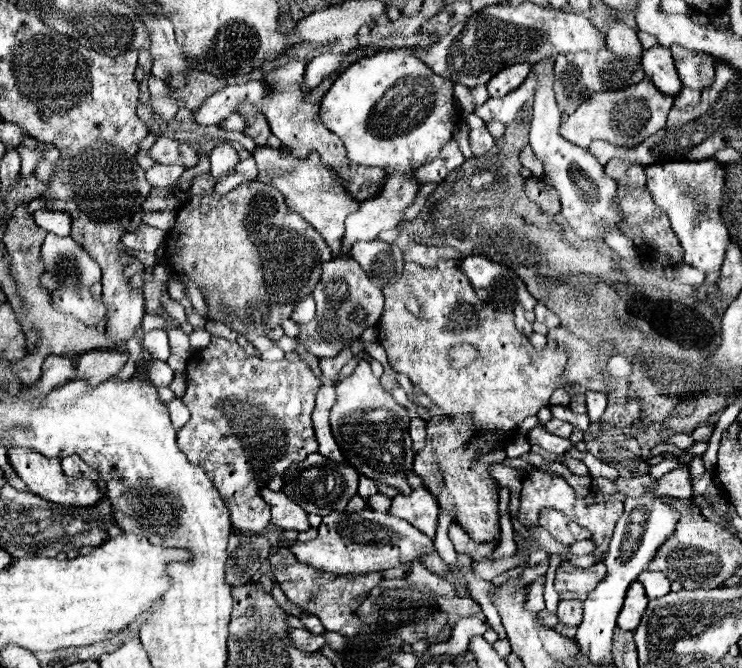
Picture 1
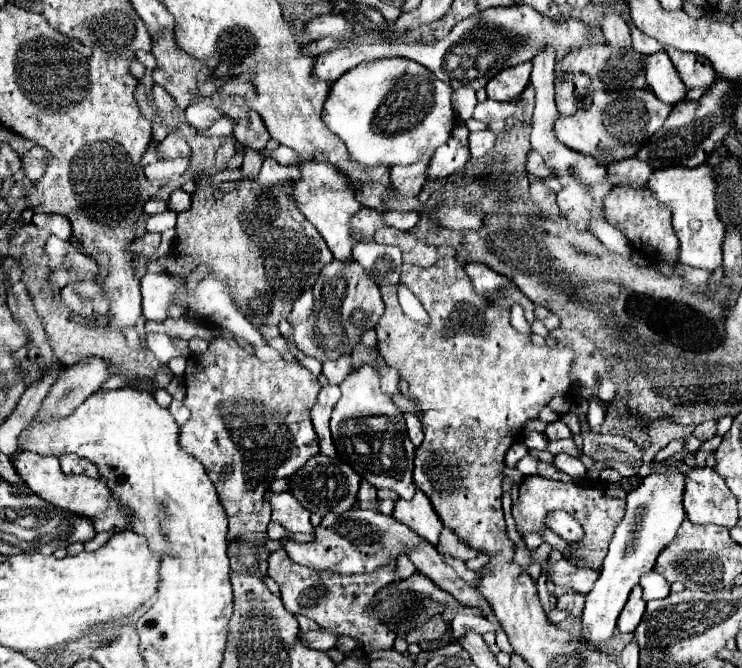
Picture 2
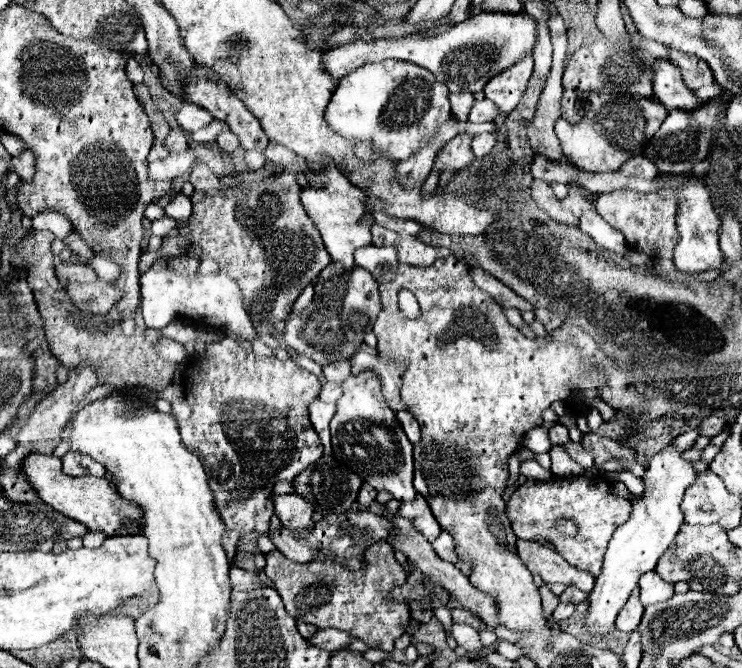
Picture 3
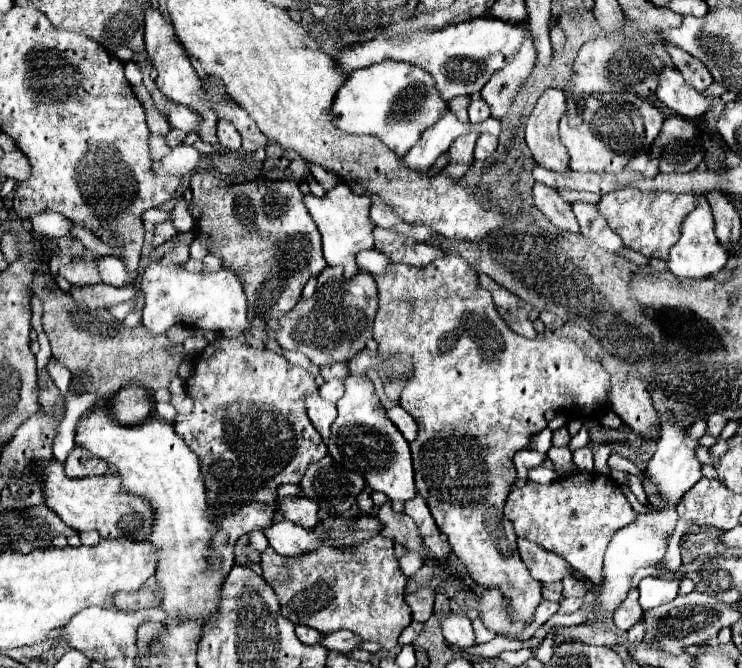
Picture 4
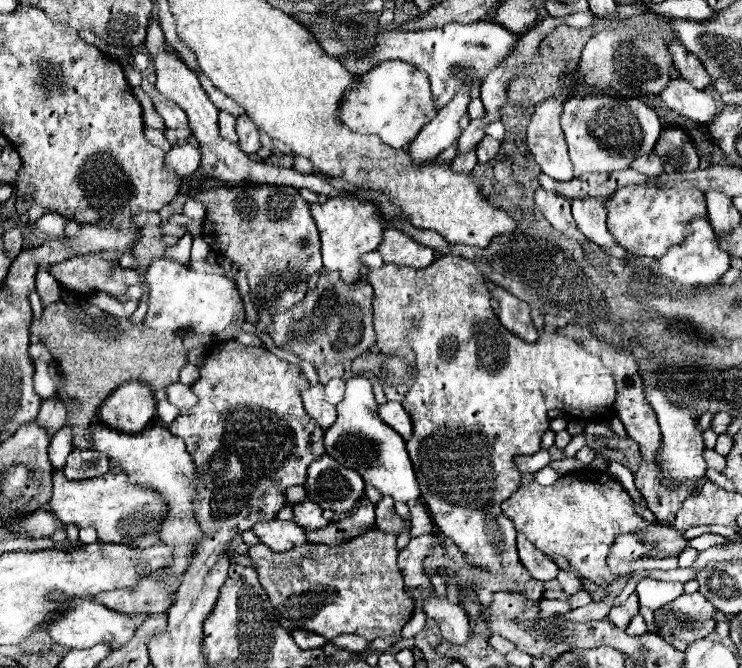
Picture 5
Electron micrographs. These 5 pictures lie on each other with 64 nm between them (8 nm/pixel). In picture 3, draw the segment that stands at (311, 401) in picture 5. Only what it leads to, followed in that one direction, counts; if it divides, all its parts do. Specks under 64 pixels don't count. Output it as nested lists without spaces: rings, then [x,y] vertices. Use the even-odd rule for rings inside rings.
[[[316,398],[310,404],[310,420],[312,420],[312,426],[316,428],[322,444],[326,446],[326,454],[330,454],[330,432],[328,432],[328,424],[334,418],[334,414],[336,414],[336,404],[322,402],[320,398]]]

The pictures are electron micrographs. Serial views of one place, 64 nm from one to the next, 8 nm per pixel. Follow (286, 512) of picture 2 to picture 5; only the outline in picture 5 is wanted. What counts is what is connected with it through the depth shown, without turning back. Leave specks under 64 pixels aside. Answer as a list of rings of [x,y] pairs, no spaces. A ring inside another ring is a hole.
[[[304,500],[298,506],[292,506],[294,510],[294,522],[300,524],[302,528],[310,528],[310,530],[318,530],[318,528],[326,528],[330,522],[322,516],[322,508],[310,500]]]

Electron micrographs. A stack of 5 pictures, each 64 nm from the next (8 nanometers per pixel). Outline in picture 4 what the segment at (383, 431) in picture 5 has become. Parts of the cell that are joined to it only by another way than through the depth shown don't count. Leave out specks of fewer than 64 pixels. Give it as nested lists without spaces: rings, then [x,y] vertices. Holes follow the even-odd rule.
[[[348,376],[344,386],[346,392],[338,400],[338,418],[332,424],[328,438],[328,454],[344,468],[362,474],[372,490],[384,492],[390,500],[406,502],[416,498],[418,490],[414,484],[408,442],[398,428],[386,420],[386,410],[374,392],[374,384],[366,376]]]

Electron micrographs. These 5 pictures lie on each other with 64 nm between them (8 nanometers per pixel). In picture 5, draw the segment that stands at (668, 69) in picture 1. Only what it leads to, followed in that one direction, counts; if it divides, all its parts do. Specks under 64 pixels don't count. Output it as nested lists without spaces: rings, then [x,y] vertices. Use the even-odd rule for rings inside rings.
[[[682,78],[672,80],[662,90],[660,96],[668,108],[676,110],[678,114],[682,114],[694,122],[708,124],[716,116],[714,98],[708,92],[696,90],[692,84],[686,84],[686,80],[682,80]]]

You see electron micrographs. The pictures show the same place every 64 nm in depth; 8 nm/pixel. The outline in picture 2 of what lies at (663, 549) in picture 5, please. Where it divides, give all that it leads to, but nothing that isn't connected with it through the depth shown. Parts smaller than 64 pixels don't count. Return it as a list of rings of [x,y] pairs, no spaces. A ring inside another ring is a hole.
[[[528,476],[522,486],[518,500],[512,504],[512,516],[516,520],[516,530],[518,534],[528,534],[536,532],[542,534],[546,530],[546,516],[554,510],[566,510],[570,516],[574,516],[582,528],[584,528],[584,538],[580,542],[568,544],[570,556],[584,560],[584,568],[600,570],[602,560],[606,556],[608,542],[612,540],[616,524],[624,518],[626,512],[626,500],[622,498],[610,498],[604,494],[600,484],[586,482],[586,484],[566,484],[560,480],[548,480],[542,476]]]

